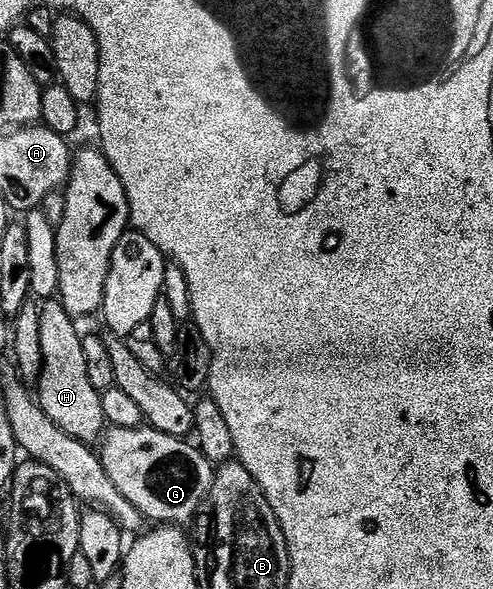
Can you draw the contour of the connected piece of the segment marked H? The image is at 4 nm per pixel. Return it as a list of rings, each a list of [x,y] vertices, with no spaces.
[[[45,301],[39,307],[41,316],[39,317],[39,338],[43,344],[43,373],[39,384],[39,402],[43,413],[63,429],[71,437],[90,445],[96,444],[104,436],[107,424],[103,417],[103,405],[101,404],[101,392],[91,385],[91,380],[87,377],[87,361],[83,357],[83,335],[77,332],[78,320],[67,313],[67,309],[60,301]]]

